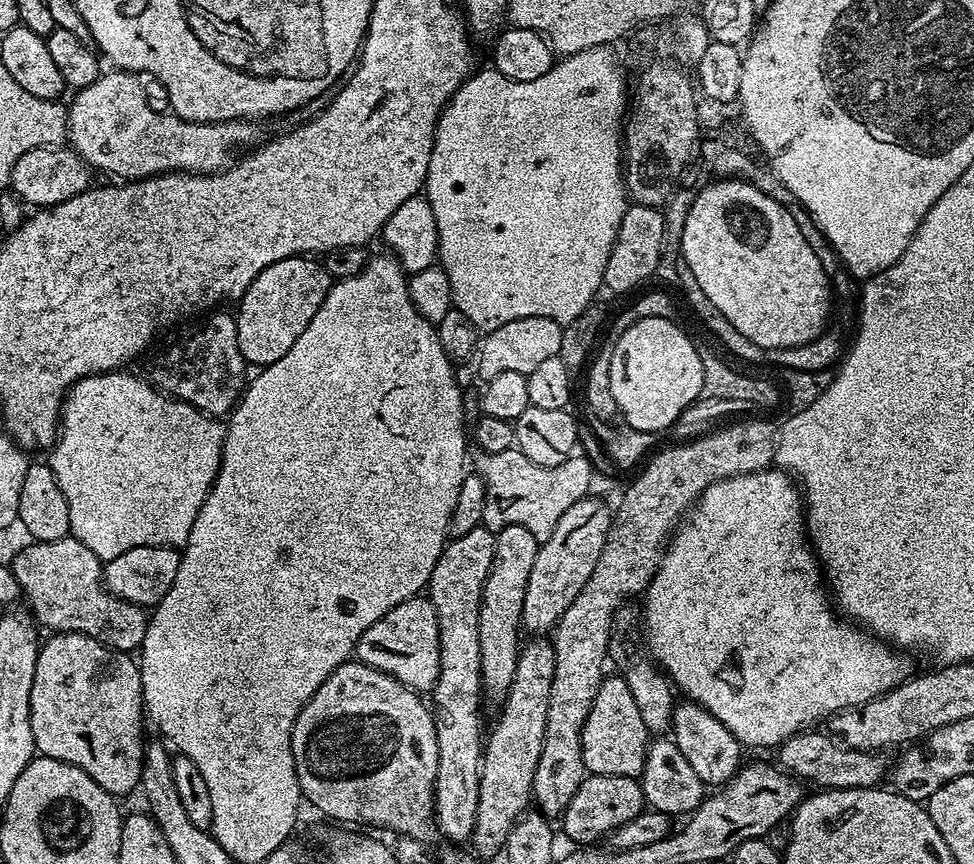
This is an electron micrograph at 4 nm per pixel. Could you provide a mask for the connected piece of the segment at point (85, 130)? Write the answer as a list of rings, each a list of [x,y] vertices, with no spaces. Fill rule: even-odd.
[[[123,70],[108,71],[101,74],[90,86],[79,89],[73,95],[76,97],[73,98],[72,104],[70,103],[68,140],[77,153],[71,152],[68,146],[35,148],[22,154],[22,158],[14,162],[10,188],[25,205],[33,204],[31,207],[36,210],[52,208],[86,191],[90,187],[90,180],[84,160],[90,167],[101,168],[102,171],[116,176],[112,178],[131,182],[145,180],[148,176],[162,176],[165,172],[219,172],[229,167],[237,158],[253,151],[261,143],[259,123],[251,120],[223,120],[217,124],[195,124],[168,110],[155,112],[143,86],[140,85],[139,75]]]

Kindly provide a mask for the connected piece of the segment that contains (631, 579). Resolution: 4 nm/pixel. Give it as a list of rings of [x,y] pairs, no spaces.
[[[754,418],[741,419],[741,424],[725,423],[705,435],[662,449],[635,473],[637,476],[633,478],[632,485],[623,489],[624,497],[614,508],[608,537],[597,565],[550,636],[556,655],[554,682],[550,690],[544,745],[532,787],[535,807],[545,817],[563,817],[564,807],[586,779],[580,731],[606,672],[604,655],[606,658],[610,652],[608,638],[614,633],[616,612],[626,604],[627,596],[639,597],[647,589],[670,537],[692,505],[715,480],[747,472],[762,472],[777,459],[777,429],[771,428],[764,420],[750,419]]]

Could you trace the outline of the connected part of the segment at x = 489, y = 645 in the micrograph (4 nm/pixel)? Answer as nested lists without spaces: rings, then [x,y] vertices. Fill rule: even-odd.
[[[506,526],[496,533],[494,558],[490,574],[482,590],[480,617],[478,618],[478,642],[480,643],[480,683],[485,701],[503,702],[512,689],[512,679],[516,669],[516,660],[522,647],[521,618],[526,597],[526,586],[534,560],[538,542],[526,526]]]

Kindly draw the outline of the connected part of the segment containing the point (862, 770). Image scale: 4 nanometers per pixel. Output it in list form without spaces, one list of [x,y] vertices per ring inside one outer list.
[[[809,730],[791,736],[779,745],[779,767],[785,772],[799,778],[801,781],[816,784],[817,789],[829,788],[874,788],[881,783],[880,780],[889,775],[890,760],[887,760],[883,751],[864,751],[862,749],[848,748],[847,745],[833,738],[827,731]]]

